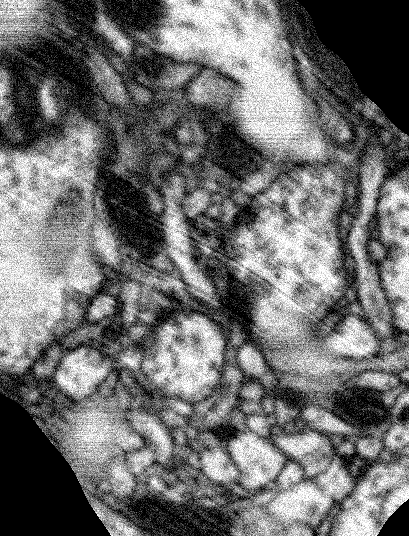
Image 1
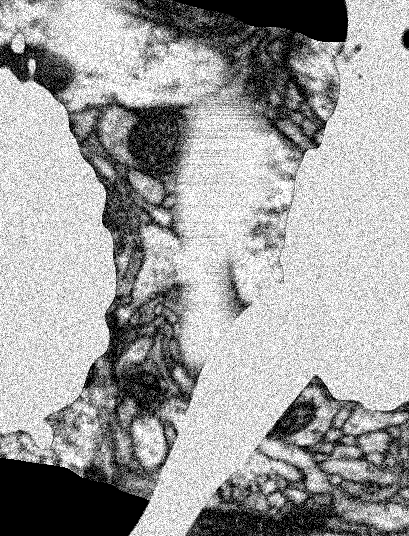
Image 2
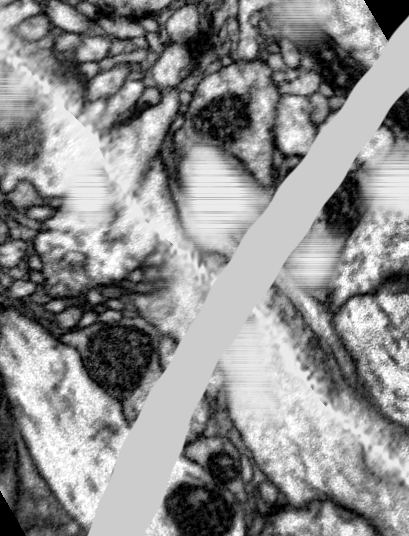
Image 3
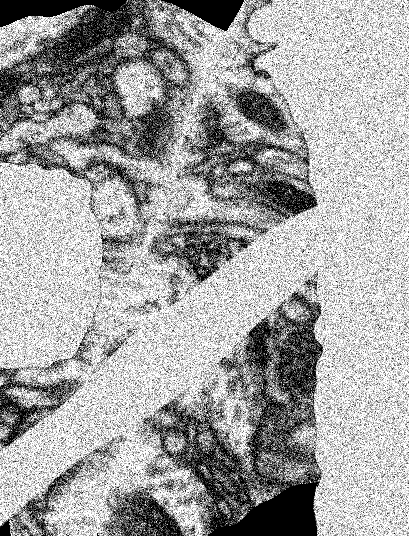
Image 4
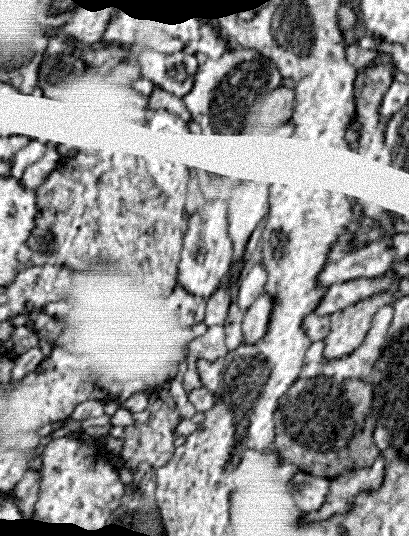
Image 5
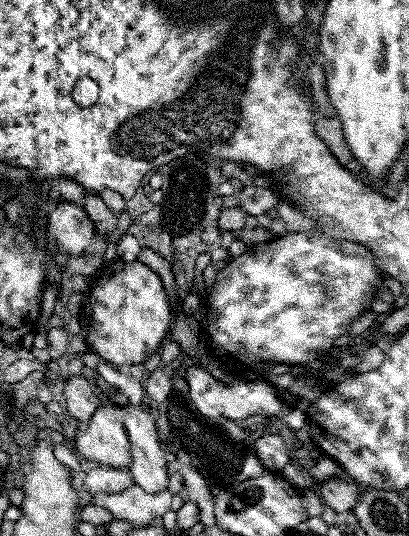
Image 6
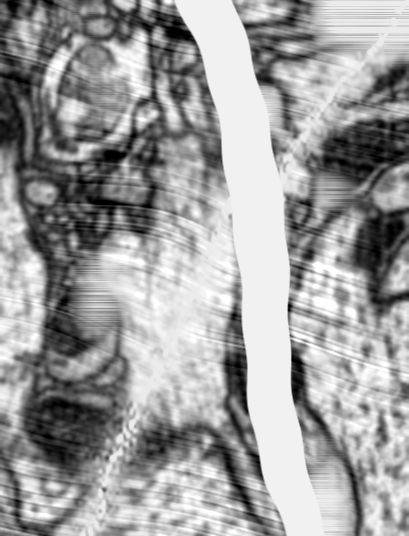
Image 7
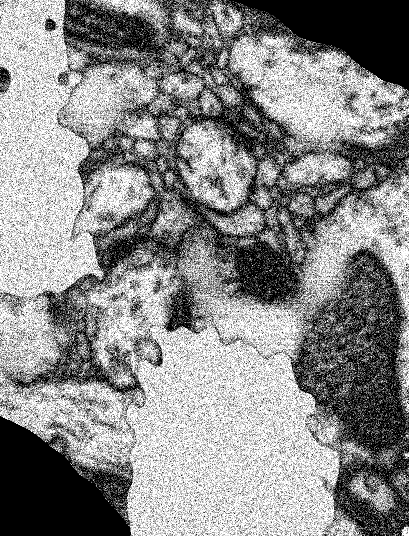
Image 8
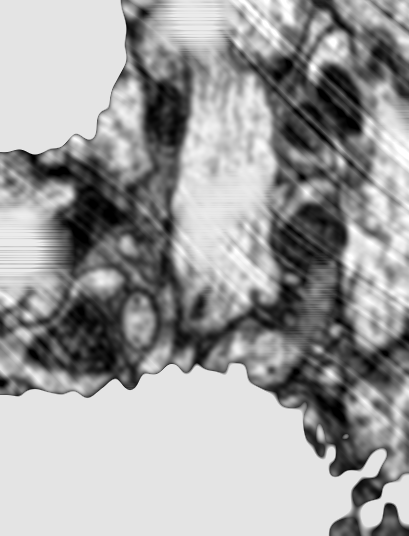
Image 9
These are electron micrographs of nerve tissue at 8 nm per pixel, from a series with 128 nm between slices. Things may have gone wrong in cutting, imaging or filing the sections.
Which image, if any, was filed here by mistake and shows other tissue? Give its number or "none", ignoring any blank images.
5

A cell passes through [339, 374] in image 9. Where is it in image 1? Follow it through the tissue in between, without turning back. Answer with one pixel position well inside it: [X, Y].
[378, 250]

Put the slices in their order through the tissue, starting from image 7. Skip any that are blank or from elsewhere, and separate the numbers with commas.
7, 9, 3, 2, 4, 1, 6, 8

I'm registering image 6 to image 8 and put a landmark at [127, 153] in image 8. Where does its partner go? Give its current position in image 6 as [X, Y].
[167, 402]

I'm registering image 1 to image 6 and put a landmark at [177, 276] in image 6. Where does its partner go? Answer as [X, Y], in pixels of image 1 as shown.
[192, 293]

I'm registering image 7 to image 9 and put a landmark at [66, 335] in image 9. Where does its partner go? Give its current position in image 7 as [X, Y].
[363, 152]

